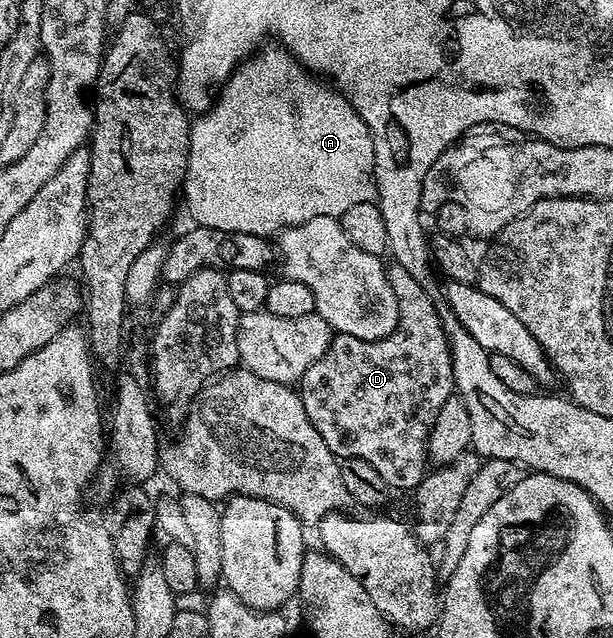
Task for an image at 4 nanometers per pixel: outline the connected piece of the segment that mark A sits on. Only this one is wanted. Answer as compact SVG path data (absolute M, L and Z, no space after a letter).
M262 48L246 57L221 86L216 94L215 103L210 105L207 112L200 114L190 124L183 201L185 197L185 205L189 208L189 213L194 217L194 222L197 225L211 227L219 231L259 235L269 239L280 234L283 229L290 229L293 225L302 225L316 217L336 217L339 219L343 215L343 211L347 211L347 207L355 207L355 203L367 203L377 199L377 184L373 178L373 140L371 139L371 131L367 131L367 123L363 123L363 119L353 110L344 95L330 87L324 80L318 79L305 66L300 65L288 49L276 48Z

